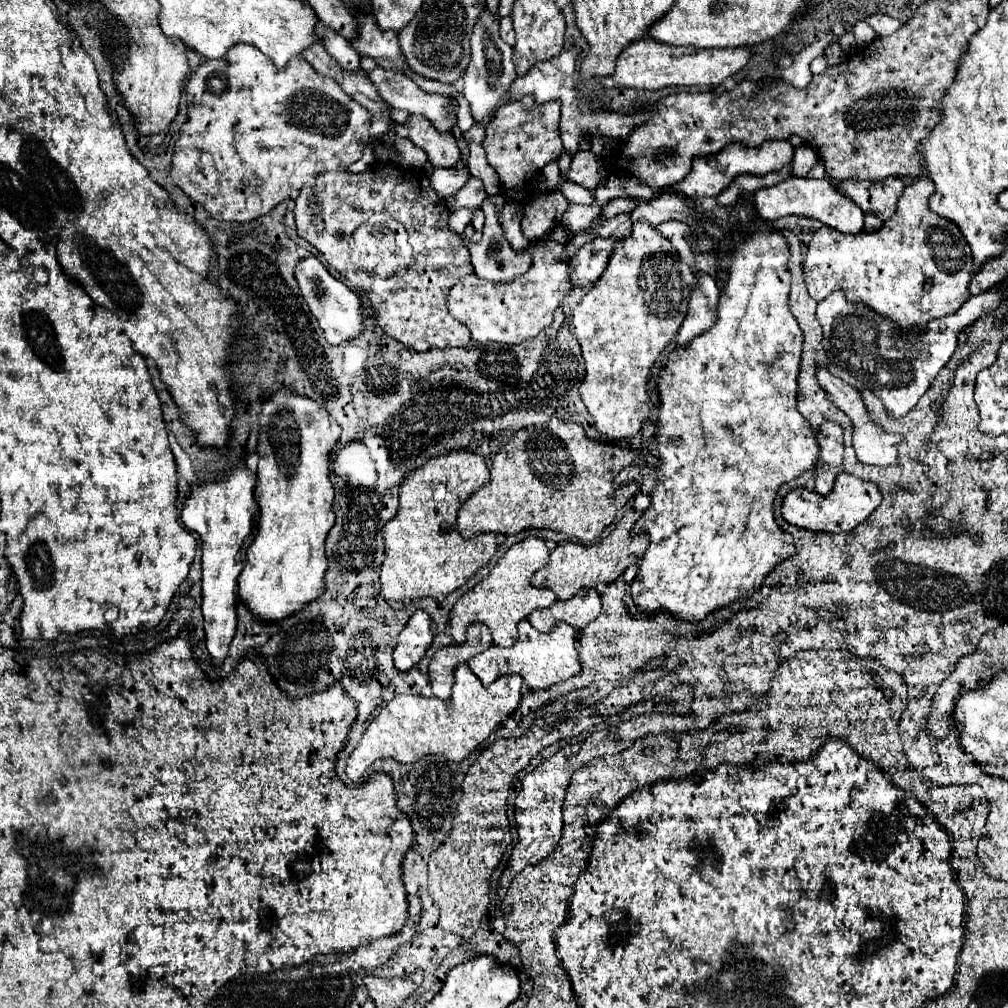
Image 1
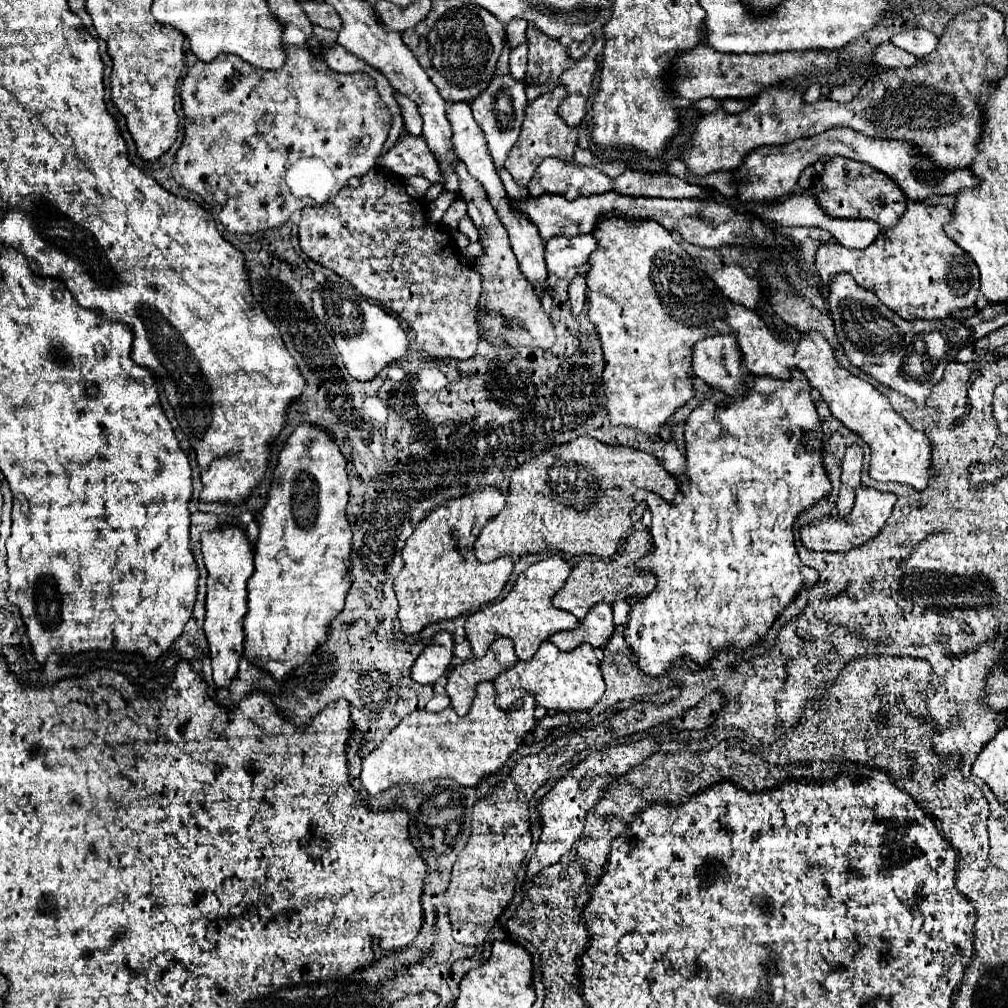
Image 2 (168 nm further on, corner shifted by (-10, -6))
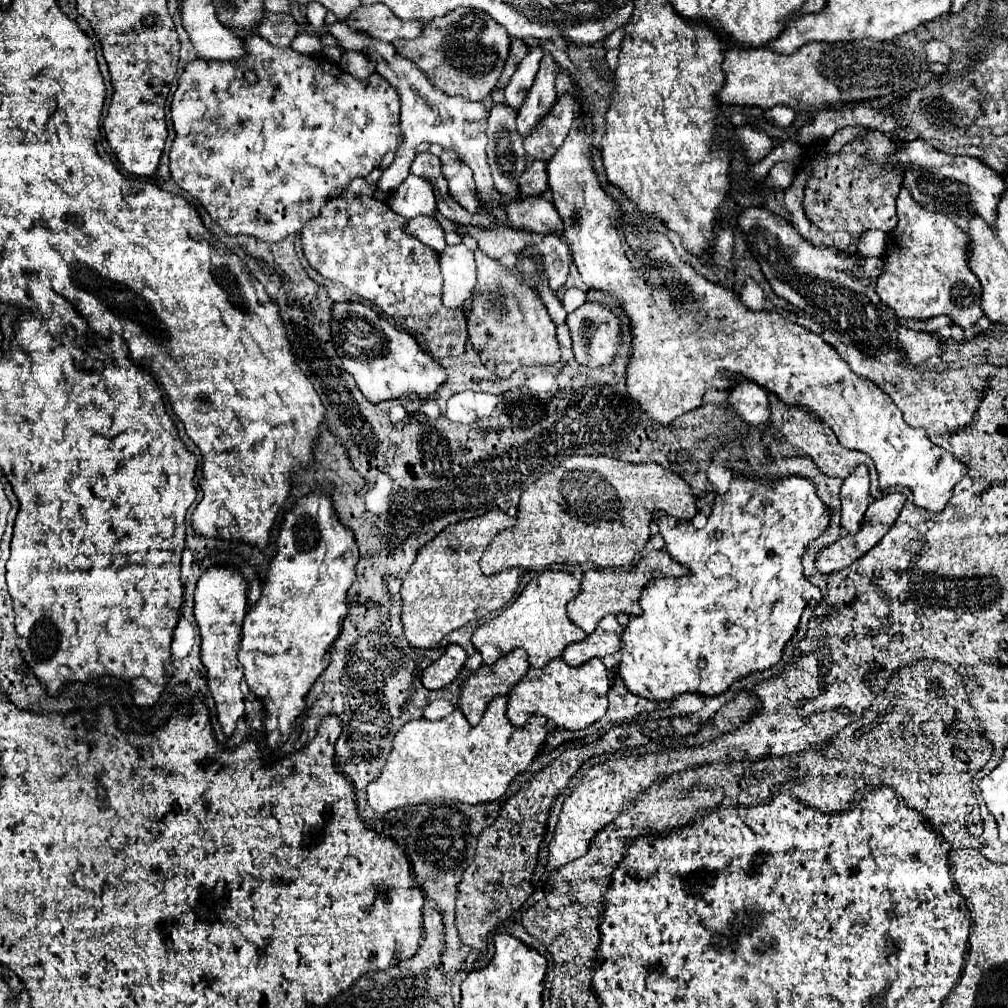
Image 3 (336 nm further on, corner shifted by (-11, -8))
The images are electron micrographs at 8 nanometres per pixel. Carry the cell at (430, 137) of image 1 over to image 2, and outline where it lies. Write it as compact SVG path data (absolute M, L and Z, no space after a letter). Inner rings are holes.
M456 158L456 170L454 170L460 178L460 196L468 202L468 216L472 218L472 222L476 224L476 228L482 234L480 244L484 246L484 256L478 258L478 262L474 264L474 268L482 274L482 296L478 302L478 308L486 308L486 310L498 310L510 318L516 318L522 322L522 328L526 328L526 334L506 334L504 342L514 344L514 346L540 346L540 348L550 348L554 344L554 328L552 328L552 320L550 316L542 310L540 298L536 296L532 284L528 282L528 278L524 278L524 274L518 268L518 262L512 254L510 248L510 240L508 234L502 226L502 222L496 216L496 210L492 208L492 204L488 202L486 190L480 186L480 182L476 182L476 178L472 178L468 174L468 170L464 170L464 164Z

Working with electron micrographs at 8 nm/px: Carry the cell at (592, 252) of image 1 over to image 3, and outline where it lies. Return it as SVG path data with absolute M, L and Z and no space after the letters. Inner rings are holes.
M585 302L581 308L577 308L575 312L567 316L567 326L571 330L573 352L579 364L599 368L615 360L617 348L621 342L621 334L619 334L621 326L619 326L617 316L611 310L607 310L607 306L603 306L601 302Z

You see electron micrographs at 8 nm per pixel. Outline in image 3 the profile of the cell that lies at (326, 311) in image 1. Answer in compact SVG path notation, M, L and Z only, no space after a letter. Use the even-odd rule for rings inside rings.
M335 304L331 336L343 360L343 368L355 378L363 396L373 404L405 398L409 394L429 398L447 382L445 368L417 344L415 336L397 330L365 304Z

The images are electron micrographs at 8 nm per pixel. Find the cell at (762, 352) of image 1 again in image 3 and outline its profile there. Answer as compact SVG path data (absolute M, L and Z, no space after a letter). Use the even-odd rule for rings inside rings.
M733 476L731 480L731 488L725 496L715 496L715 506L713 506L713 514L709 516L709 524L703 530L695 530L691 526L691 522L683 522L681 526L671 528L667 524L667 516L663 512L657 512L655 516L659 528L661 528L661 536L667 542L667 552L671 554L671 558L679 564L683 564L691 574L683 576L683 578L661 578L661 580L653 580L641 594L639 598L639 606L643 610L641 616L631 616L629 624L625 626L625 632L621 636L621 660L617 666L617 674L619 678L625 682L627 690L641 696L641 698L649 698L655 702L685 694L685 692L695 692L695 694L703 694L703 696L717 696L723 694L725 690L729 690L729 686L753 672L759 672L759 666L775 666L781 660L783 648L785 644L791 640L791 636L797 632L797 624L801 618L803 608L811 602L811 600L819 600L821 598L821 590L817 586L813 586L805 576L803 576L803 564L801 558L807 550L807 546L819 538L823 534L823 530L829 526L829 516L827 516L827 508L825 504L817 498L815 486L811 480L801 478L801 476L789 476L783 480L773 480L773 482L765 482L765 480L753 480L753 478L743 478L743 476Z

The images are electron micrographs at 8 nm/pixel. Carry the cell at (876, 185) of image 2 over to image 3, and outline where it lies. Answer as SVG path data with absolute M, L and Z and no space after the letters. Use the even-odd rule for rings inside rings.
M869 130L865 136L847 142L839 152L815 160L813 148L805 148L801 158L811 164L803 198L805 216L823 232L849 232L851 236L861 236L867 230L891 232L897 226L895 198L907 170L907 164L893 160L897 148L897 142L879 130Z

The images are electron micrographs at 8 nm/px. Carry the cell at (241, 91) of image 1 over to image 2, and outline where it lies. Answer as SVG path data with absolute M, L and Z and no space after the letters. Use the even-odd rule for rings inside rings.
M288 46L288 62L280 70L256 70L256 66L248 66L248 62L232 54L220 54L220 58L212 62L196 62L182 80L180 98L186 114L186 124L184 124L186 136L180 150L176 152L176 158L172 164L172 176L180 186L184 186L190 192L196 192L210 208L214 208L224 228L234 234L254 234L268 228L276 228L288 222L294 210L298 208L304 208L308 204L330 202L352 176L364 176L368 170L372 170L372 166L376 164L376 158L382 152L382 146L388 138L388 130L392 124L388 106L380 100L380 94L376 92L372 78L364 74L334 72L324 62L318 62L308 50L296 48L296 46Z

